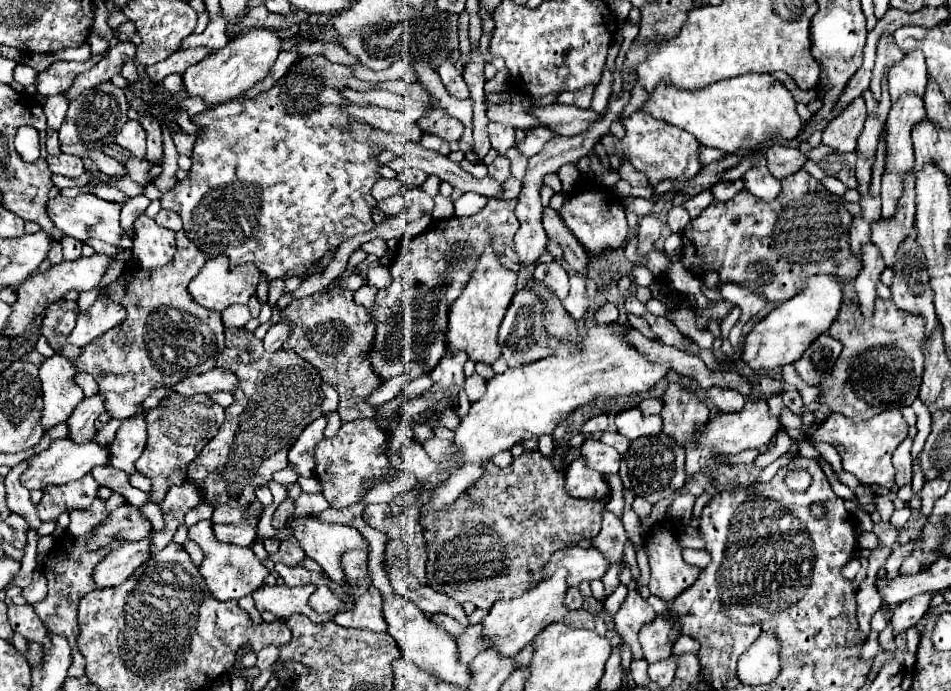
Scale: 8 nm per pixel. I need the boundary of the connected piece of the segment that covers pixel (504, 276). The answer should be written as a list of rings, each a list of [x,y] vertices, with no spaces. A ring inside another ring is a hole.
[[[487,249],[471,275],[471,281],[465,285],[463,293],[453,301],[449,313],[449,349],[451,351],[465,351],[471,355],[473,363],[495,363],[501,357],[501,349],[497,345],[497,331],[505,317],[507,305],[517,291],[517,273],[509,271],[499,263],[495,253]]]

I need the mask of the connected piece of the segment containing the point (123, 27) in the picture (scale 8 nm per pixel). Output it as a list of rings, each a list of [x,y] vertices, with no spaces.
[[[131,21],[121,23],[115,31],[117,31],[117,37],[119,37],[119,41],[121,41],[121,43],[123,43],[123,41],[131,41],[131,37],[137,33],[137,29],[135,29],[135,25],[133,25]]]

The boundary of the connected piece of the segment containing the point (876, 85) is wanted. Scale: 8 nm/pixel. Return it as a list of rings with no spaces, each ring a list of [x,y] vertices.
[[[885,33],[879,43],[877,43],[877,61],[875,61],[875,69],[873,69],[873,77],[871,77],[871,93],[873,99],[879,101],[881,99],[881,81],[883,77],[889,73],[889,69],[903,59],[903,53],[899,53],[899,49],[895,49],[895,45],[891,45],[891,41],[887,41],[889,33]]]

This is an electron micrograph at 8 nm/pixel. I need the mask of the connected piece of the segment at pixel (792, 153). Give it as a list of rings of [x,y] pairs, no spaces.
[[[773,145],[765,151],[767,159],[767,169],[775,179],[781,179],[789,173],[795,173],[795,169],[801,169],[805,165],[805,155],[795,149],[795,147],[785,147],[785,145]]]

